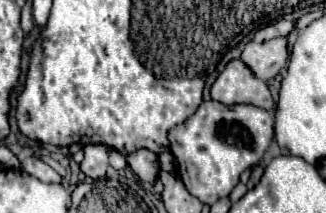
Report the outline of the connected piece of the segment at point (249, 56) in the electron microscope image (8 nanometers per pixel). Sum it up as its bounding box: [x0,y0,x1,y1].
[242,38,288,80]

